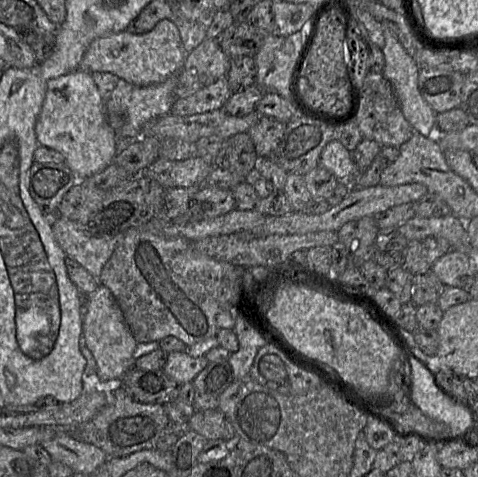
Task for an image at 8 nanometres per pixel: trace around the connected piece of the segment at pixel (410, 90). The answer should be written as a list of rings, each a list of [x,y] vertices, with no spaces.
[[[383,27],[385,45],[382,52],[385,58],[385,65],[382,71],[383,76],[391,83],[401,111],[414,128],[423,136],[434,136],[436,133],[436,115],[428,102],[423,98],[419,89],[420,67],[414,57],[402,46],[397,37],[389,28]]]

